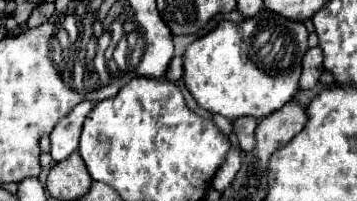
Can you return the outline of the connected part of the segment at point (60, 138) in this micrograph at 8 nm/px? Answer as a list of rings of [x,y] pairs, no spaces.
[[[81,101],[65,119],[59,121],[59,125],[49,135],[51,139],[51,157],[55,163],[65,161],[79,145],[81,137],[81,125],[87,117],[87,113],[93,109],[91,101]]]

